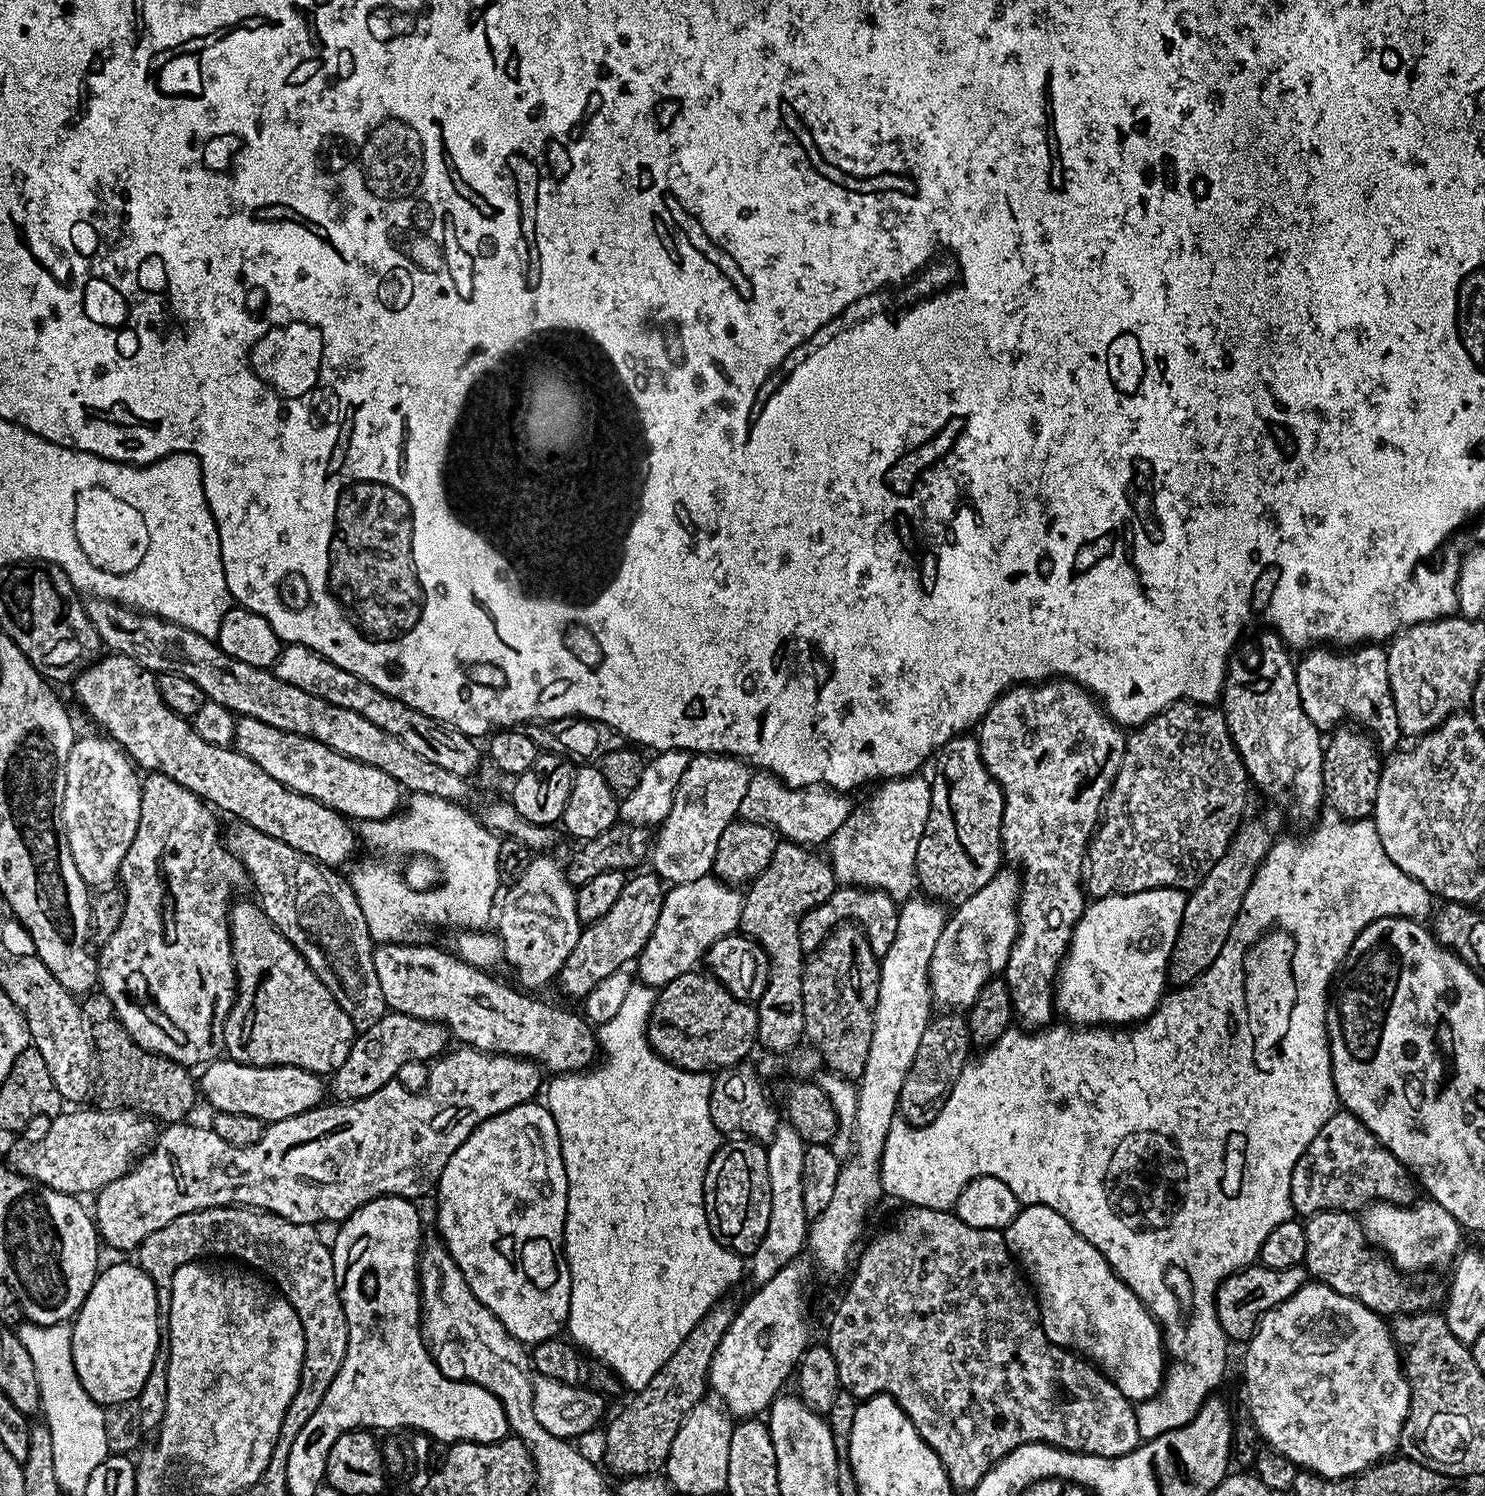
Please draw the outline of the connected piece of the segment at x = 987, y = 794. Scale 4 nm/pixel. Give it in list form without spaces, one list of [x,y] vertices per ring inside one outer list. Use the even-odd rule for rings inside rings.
[[[961,734],[947,740],[939,756],[936,773],[930,776],[932,801],[926,830],[918,842],[916,879],[925,897],[955,906],[978,894],[1001,871],[1004,791],[986,770],[975,735]]]

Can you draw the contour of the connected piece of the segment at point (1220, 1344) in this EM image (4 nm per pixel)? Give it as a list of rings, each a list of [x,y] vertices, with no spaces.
[[[1324,810],[1320,812],[1314,827],[1316,827],[1316,829],[1314,829],[1305,840],[1277,839],[1275,843],[1273,843],[1272,848],[1268,851],[1267,858],[1263,860],[1260,864],[1260,868],[1256,871],[1256,877],[1250,882],[1250,888],[1246,890],[1246,896],[1242,902],[1242,910],[1230,930],[1230,938],[1226,938],[1226,946],[1222,946],[1222,954],[1218,954],[1218,958],[1214,958],[1214,962],[1211,966],[1209,966],[1202,975],[1197,976],[1191,984],[1177,987],[1175,989],[1176,993],[1174,993],[1173,996],[1171,993],[1167,998],[1161,1000],[1160,1006],[1153,1010],[1145,1020],[1139,1021],[1135,1026],[1129,1028],[1124,1026],[1108,1026],[1105,1028],[1100,1026],[1067,1026],[1068,1028],[1048,1026],[1043,1030],[1031,1032],[1013,1026],[1005,1030],[998,1038],[998,1042],[992,1045],[991,1048],[979,1053],[980,1060],[972,1058],[964,1065],[962,1074],[954,1082],[950,1094],[944,1100],[944,1105],[938,1114],[938,1118],[934,1118],[934,1122],[915,1126],[909,1124],[908,1121],[903,1118],[894,1119],[891,1122],[891,1128],[888,1131],[886,1142],[884,1143],[884,1158],[880,1161],[880,1173],[881,1180],[884,1183],[885,1195],[902,1200],[904,1201],[902,1203],[910,1205],[911,1207],[951,1211],[955,1207],[958,1194],[969,1182],[976,1177],[992,1176],[998,1178],[999,1181],[1006,1182],[1006,1186],[1010,1186],[1010,1190],[1014,1190],[1014,1194],[1020,1199],[1021,1205],[1045,1204],[1046,1206],[1050,1206],[1050,1210],[1062,1214],[1062,1218],[1066,1218],[1066,1222],[1070,1222],[1070,1226],[1074,1226],[1074,1230],[1078,1234],[1082,1234],[1082,1238],[1086,1238],[1086,1242],[1093,1244],[1093,1246],[1103,1254],[1108,1265],[1116,1271],[1116,1277],[1118,1277],[1120,1281],[1143,1302],[1144,1307],[1152,1313],[1156,1323],[1159,1324],[1162,1329],[1164,1347],[1167,1355],[1171,1357],[1171,1359],[1172,1356],[1176,1359],[1173,1364],[1171,1361],[1171,1363],[1167,1365],[1166,1375],[1158,1393],[1158,1398],[1142,1400],[1135,1405],[1136,1422],[1141,1441],[1153,1440],[1162,1434],[1166,1434],[1170,1430],[1188,1424],[1195,1418],[1197,1412],[1200,1411],[1201,1404],[1217,1391],[1216,1382],[1224,1376],[1224,1363],[1228,1360],[1230,1341],[1228,1335],[1222,1330],[1222,1326],[1218,1322],[1218,1314],[1216,1313],[1216,1288],[1227,1276],[1231,1276],[1233,1272],[1238,1272],[1242,1268],[1249,1267],[1249,1265],[1259,1257],[1262,1242],[1266,1242],[1266,1234],[1270,1234],[1270,1230],[1274,1230],[1274,1226],[1278,1226],[1284,1220],[1293,1219],[1294,1209],[1292,1207],[1292,1199],[1290,1198],[1290,1178],[1292,1177],[1294,1166],[1298,1162],[1298,1158],[1302,1158],[1306,1146],[1310,1146],[1310,1142],[1314,1142],[1318,1130],[1322,1130],[1322,1126],[1326,1126],[1328,1119],[1338,1111],[1336,1083],[1332,1077],[1332,1059],[1330,1058],[1330,1050],[1328,1049],[1328,1023],[1326,1022],[1328,1001],[1330,999],[1328,987],[1330,987],[1331,984],[1333,987],[1334,977],[1341,971],[1343,962],[1345,958],[1348,957],[1350,946],[1354,942],[1354,938],[1358,938],[1358,934],[1362,934],[1362,930],[1366,930],[1366,926],[1378,918],[1405,916],[1408,920],[1424,922],[1431,917],[1434,911],[1434,897],[1431,892],[1426,890],[1426,886],[1422,886],[1422,882],[1410,878],[1410,874],[1398,870],[1398,866],[1394,866],[1394,862],[1390,862],[1390,858],[1386,858],[1386,850],[1382,850],[1382,838],[1378,838],[1375,820],[1371,818],[1367,820],[1344,820],[1337,812]]]

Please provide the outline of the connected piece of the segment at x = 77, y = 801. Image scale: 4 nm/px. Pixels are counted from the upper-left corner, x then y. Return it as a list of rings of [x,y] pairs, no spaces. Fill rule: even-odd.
[[[81,735],[74,742],[70,758],[66,758],[66,790],[60,815],[66,842],[70,842],[70,854],[74,854],[74,862],[78,866],[78,874],[82,874],[85,884],[89,886],[108,886],[113,883],[112,879],[117,879],[120,863],[122,858],[126,858],[126,850],[130,850],[130,842],[134,842],[140,821],[141,777],[136,777],[137,769],[124,755],[120,745],[100,736]]]

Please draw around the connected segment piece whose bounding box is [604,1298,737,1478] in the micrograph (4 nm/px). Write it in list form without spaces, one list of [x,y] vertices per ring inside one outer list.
[[[725,1298],[714,1305],[700,1319],[698,1326],[690,1330],[690,1334],[670,1354],[670,1358],[650,1378],[647,1388],[641,1388],[612,1421],[609,1419],[608,1433],[604,1436],[604,1448],[608,1451],[608,1464],[617,1472],[617,1477],[646,1476],[656,1474],[667,1465],[670,1446],[674,1446],[674,1438],[682,1426],[682,1422],[690,1414],[690,1410],[705,1399],[708,1388],[708,1370],[714,1358],[714,1350],[718,1342],[722,1342],[722,1334],[730,1330],[730,1322],[734,1322],[737,1305]]]

